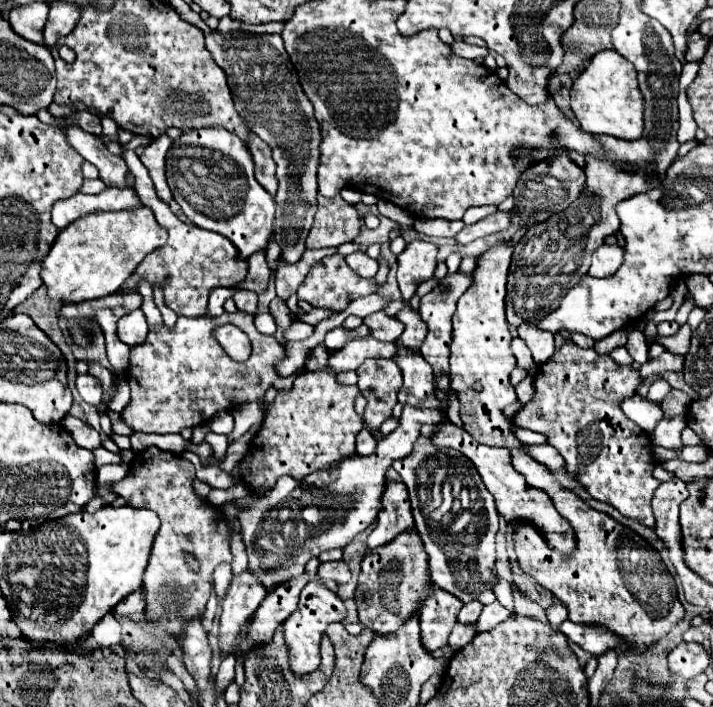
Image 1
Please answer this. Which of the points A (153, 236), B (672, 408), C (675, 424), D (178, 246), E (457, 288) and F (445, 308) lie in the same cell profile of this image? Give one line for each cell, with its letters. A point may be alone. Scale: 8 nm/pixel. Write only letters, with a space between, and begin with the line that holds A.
A
B
C
D
E F

